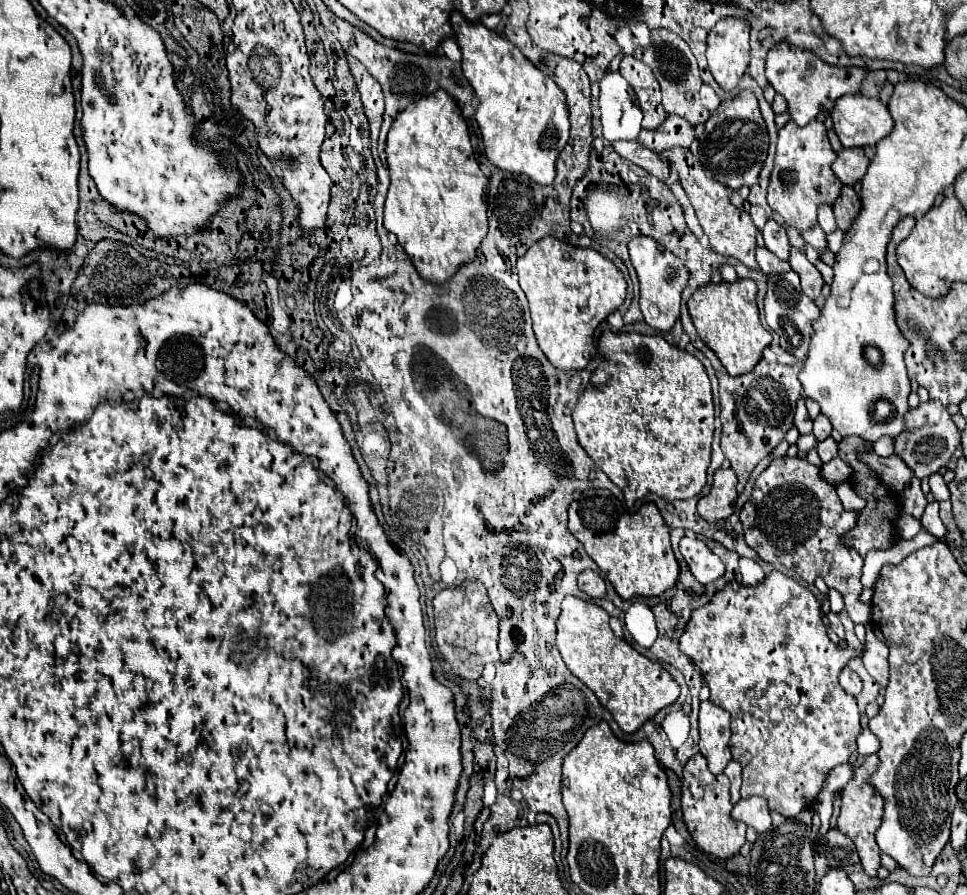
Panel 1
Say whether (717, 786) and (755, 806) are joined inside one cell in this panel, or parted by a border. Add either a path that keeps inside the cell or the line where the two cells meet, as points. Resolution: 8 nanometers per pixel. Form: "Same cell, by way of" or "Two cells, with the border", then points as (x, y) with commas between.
Two cells, with the border (733, 804), (731, 816), (734, 819), (737, 819), (739, 822), (744, 822), (747, 825), (747, 828)

